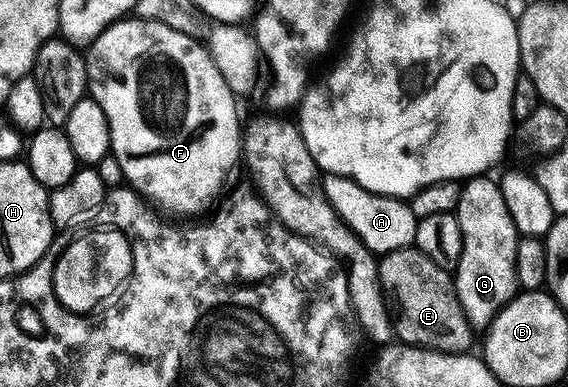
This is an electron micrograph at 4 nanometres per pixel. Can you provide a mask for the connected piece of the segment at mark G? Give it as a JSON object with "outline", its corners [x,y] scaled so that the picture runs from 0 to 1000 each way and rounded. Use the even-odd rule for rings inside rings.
{"outline":[[[843,452],[826,460],[813,478],[813,501],[806,517],[803,558],[813,599],[813,656],[805,695],[798,698],[799,739],[810,773],[810,793],[817,793],[817,814],[836,853],[854,853],[870,819],[914,755],[908,721],[908,638],[914,597],[901,576],[901,556],[894,556],[894,525],[887,525],[882,475],[863,452]]]}

